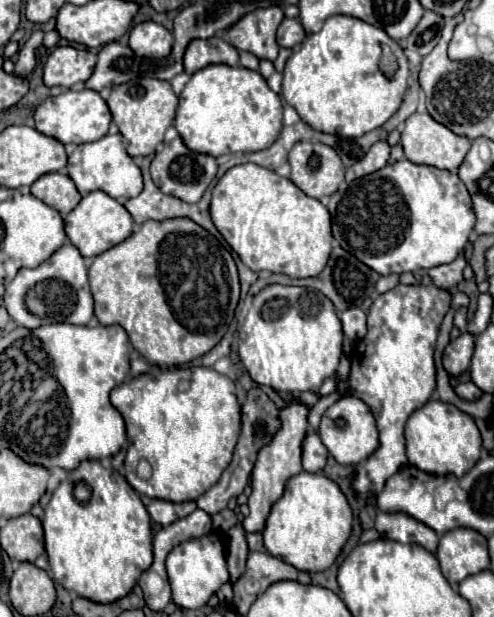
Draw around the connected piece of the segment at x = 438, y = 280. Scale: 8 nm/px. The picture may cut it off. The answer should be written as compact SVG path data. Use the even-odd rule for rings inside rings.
M459 255L453 263L449 265L441 265L441 267L433 267L429 269L429 277L433 281L433 285L437 285L437 289L445 289L451 291L453 287L457 287L457 283L463 279L463 269L465 269L465 257Z

